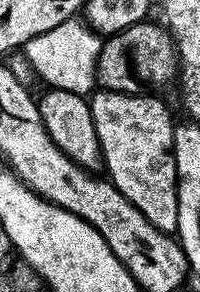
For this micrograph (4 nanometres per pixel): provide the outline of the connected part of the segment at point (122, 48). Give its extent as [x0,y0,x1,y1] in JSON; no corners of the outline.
[96,19,179,95]

